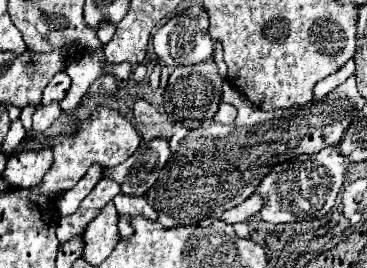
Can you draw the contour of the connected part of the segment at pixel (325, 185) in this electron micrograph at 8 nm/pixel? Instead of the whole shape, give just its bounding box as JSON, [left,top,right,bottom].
[256,146,348,224]

